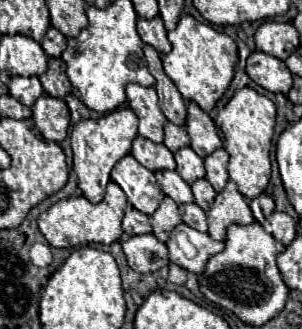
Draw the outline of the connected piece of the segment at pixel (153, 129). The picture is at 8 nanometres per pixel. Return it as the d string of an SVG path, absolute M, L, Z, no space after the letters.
M128 84L126 86L126 96L128 96L130 108L136 112L138 120L140 120L138 134L152 140L152 142L162 142L164 124L168 120L160 110L156 90L140 86L140 84Z

